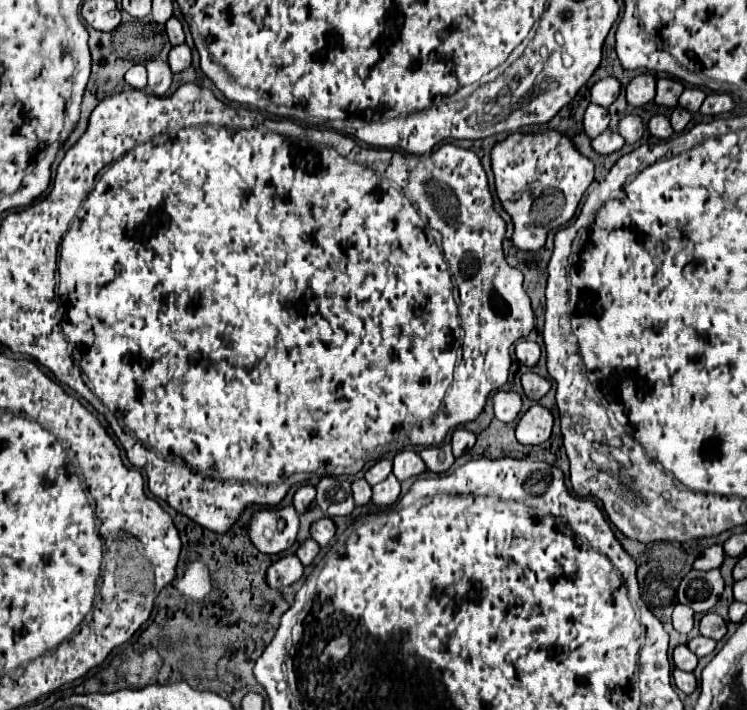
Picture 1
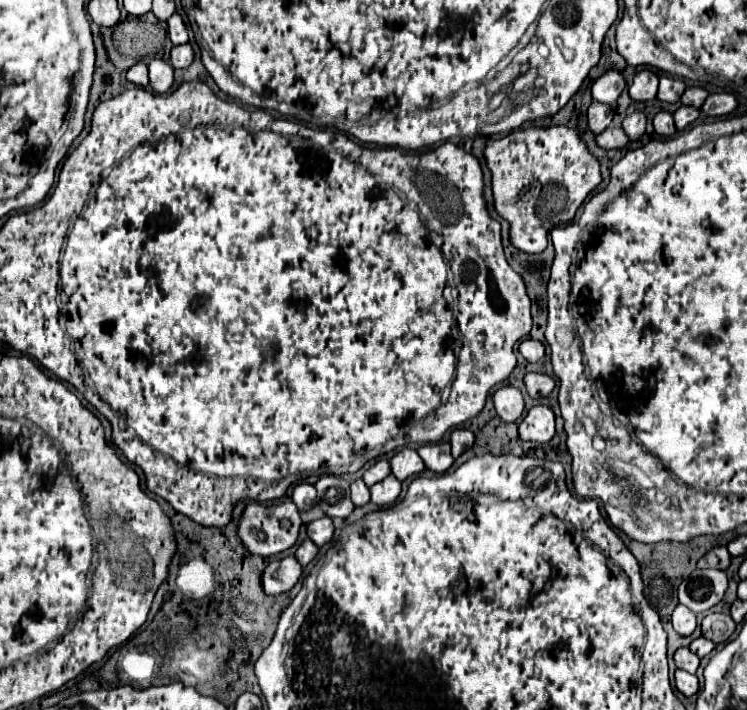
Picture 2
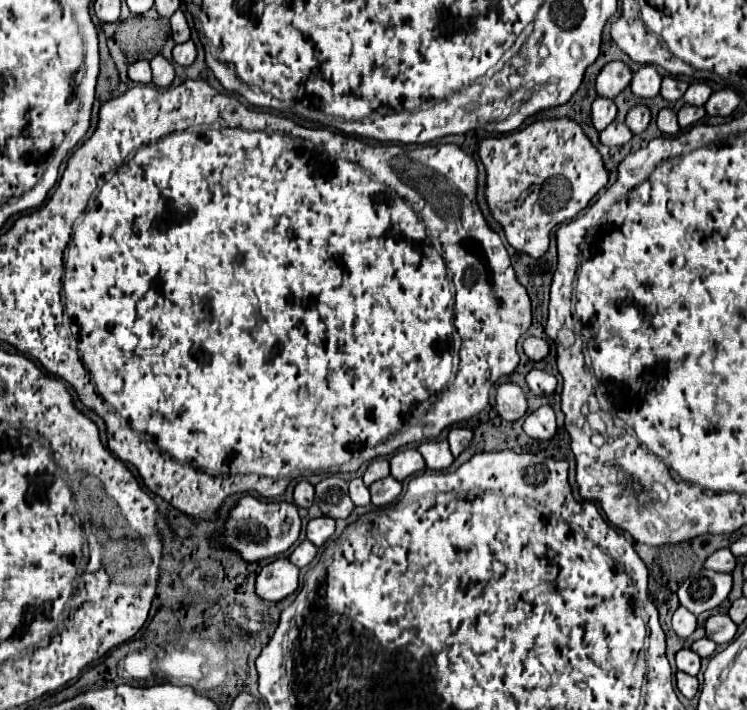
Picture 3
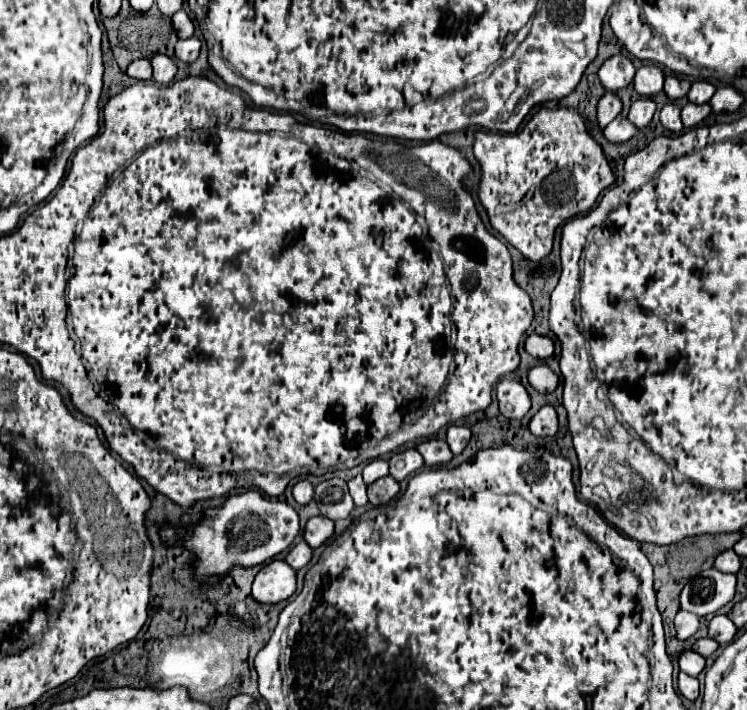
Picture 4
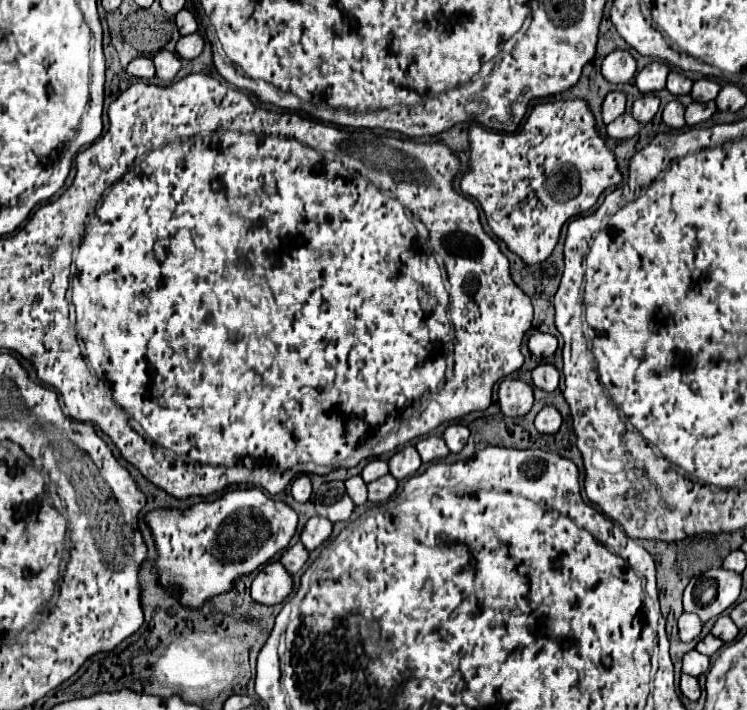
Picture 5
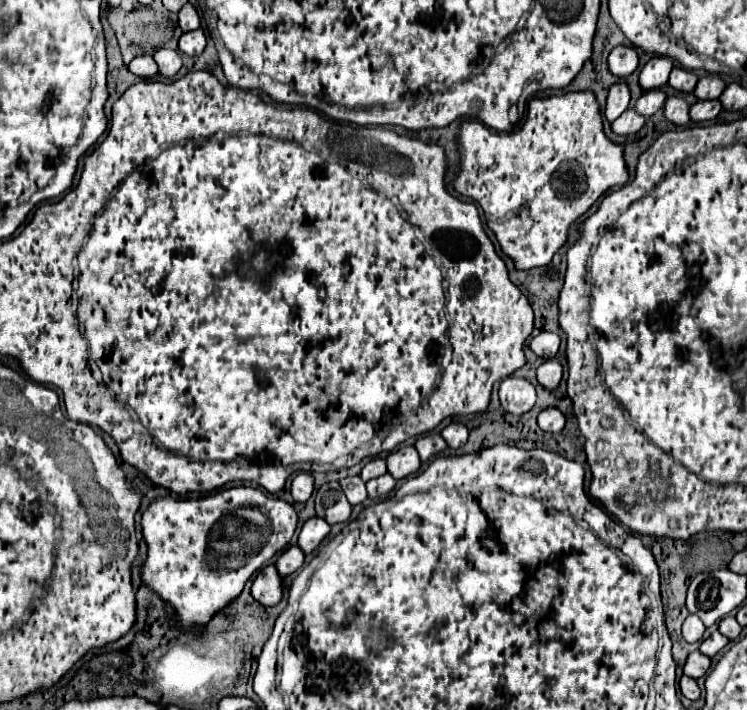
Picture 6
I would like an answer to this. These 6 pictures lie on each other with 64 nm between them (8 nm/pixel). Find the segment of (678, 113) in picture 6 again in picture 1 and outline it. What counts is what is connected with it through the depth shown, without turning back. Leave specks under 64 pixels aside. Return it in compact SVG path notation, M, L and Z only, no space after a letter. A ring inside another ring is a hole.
M662 114L650 118L650 122L648 122L648 132L650 132L652 136L660 138L660 140L666 140L666 138L670 138L670 136L674 134L674 130L672 130L672 126L670 126L670 120L668 120L666 116L662 116Z

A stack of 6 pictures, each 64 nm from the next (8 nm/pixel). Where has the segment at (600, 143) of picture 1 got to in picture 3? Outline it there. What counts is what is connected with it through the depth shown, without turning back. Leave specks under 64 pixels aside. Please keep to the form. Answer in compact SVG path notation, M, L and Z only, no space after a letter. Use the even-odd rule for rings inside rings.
M612 122L608 128L600 132L600 142L604 146L624 146L632 138L632 132L626 128L626 124Z

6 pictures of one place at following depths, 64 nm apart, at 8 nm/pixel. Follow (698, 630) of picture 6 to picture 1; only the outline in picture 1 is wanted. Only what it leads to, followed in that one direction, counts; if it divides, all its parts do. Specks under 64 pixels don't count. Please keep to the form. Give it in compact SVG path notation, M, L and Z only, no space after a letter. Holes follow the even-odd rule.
M676 604L674 612L672 612L672 622L678 632L688 634L694 626L694 610L688 608L686 604Z

